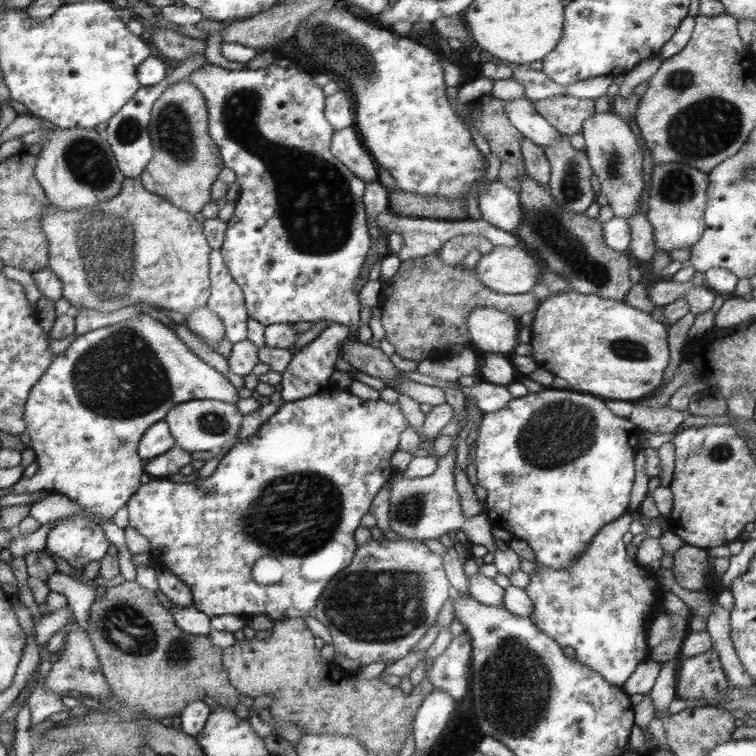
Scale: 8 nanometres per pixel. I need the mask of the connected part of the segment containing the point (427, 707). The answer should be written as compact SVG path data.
M432 689L413 718L414 752L428 750L445 728L449 714L455 710L456 704L444 690Z

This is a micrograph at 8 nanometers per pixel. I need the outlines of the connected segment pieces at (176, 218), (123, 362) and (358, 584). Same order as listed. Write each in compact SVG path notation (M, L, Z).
M125 178L119 194L89 208L63 211L48 204L44 208L40 228L48 239L46 268L60 278L62 298L75 310L109 312L145 302L187 316L192 310L207 304L211 286L208 254L212 248L201 234L201 224L188 211L145 190L139 179Z
M139 313L136 317L84 332L54 358L29 393L29 400L24 404L27 423L24 434L30 438L38 470L29 478L19 479L9 496L23 497L25 493L45 490L66 496L87 512L111 518L140 488L139 478L145 478L143 464L146 462L137 451L149 426L164 420L168 410L182 402L217 400L235 405L238 390L223 375L201 362L174 331L147 314Z
M371 539L371 542L364 544L363 546L357 546L355 556L352 558L352 562L345 566L344 570L336 575L326 586L324 593L320 595L320 600L317 602L314 618L317 619L327 630L329 630L329 636L331 636L331 645L333 646L333 652L346 656L349 660L358 662L360 666L368 665L375 661L387 661L393 662L407 653L411 652L414 648L413 644L433 626L435 618L437 618L437 612L441 610L443 602L449 598L449 582L448 578L445 578L443 574L443 566L441 566L441 557L439 554L433 554L432 551L424 545L423 542L411 539L401 539L400 541L389 541L384 539L383 541L375 541Z

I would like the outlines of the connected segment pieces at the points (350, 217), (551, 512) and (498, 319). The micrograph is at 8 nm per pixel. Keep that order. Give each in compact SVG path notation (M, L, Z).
M280 54L269 66L257 70L245 70L243 68L233 71L212 65L206 61L203 69L201 71L196 69L189 76L187 82L197 87L197 90L204 96L208 110L208 134L221 152L221 162L225 164L225 168L234 172L236 176L234 182L240 188L239 195L234 201L233 215L226 222L224 239L218 249L222 254L223 262L229 274L232 276L235 284L241 289L246 315L264 327L277 323L291 325L296 322L328 320L329 323L348 326L350 335L347 340L357 341L354 331L360 325L360 299L359 294L354 290L354 282L356 282L357 277L360 275L360 269L363 266L365 256L367 256L367 250L369 250L372 244L371 238L369 238L367 233L369 227L367 222L368 214L364 210L363 203L366 185L363 179L357 178L339 159L336 159L331 154L331 140L334 132L329 127L329 123L325 121L325 116L323 115L323 100L325 98L321 94L321 88L317 88L313 84L309 74L299 72L289 60L281 60Z
M543 388L537 393L527 393L519 398L512 398L503 408L497 412L484 413L478 426L478 433L475 441L475 466L476 482L486 490L483 512L488 516L492 528L499 528L509 532L519 540L525 540L534 552L534 562L541 566L549 567L551 570L569 570L576 558L588 548L589 541L599 532L601 526L608 522L615 521L625 514L629 504L629 490L633 480L633 456L637 448L639 430L629 419L620 415L614 415L601 400L594 395L569 392L569 390L557 390L557 388Z
M493 307L473 309L467 318L466 328L471 347L478 348L481 352L511 357L509 352L517 344L517 324L505 311Z

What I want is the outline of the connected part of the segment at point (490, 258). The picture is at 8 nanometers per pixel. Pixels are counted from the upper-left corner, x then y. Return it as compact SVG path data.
M491 247L473 269L476 278L497 294L527 293L540 276L539 264L519 247Z

